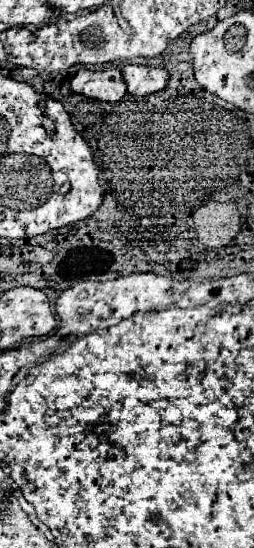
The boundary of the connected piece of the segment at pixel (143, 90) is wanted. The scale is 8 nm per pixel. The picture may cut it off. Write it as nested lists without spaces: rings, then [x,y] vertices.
[[[125,65],[121,67],[121,77],[127,85],[127,93],[135,97],[157,93],[169,81],[169,73],[163,67],[145,67],[145,65]]]

